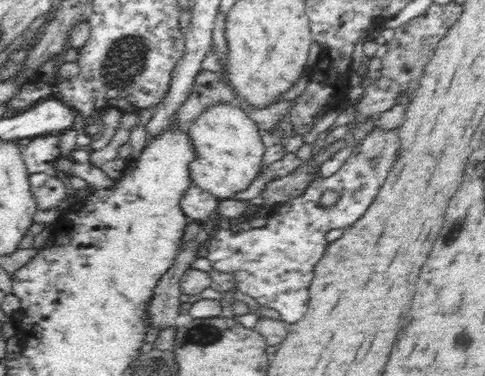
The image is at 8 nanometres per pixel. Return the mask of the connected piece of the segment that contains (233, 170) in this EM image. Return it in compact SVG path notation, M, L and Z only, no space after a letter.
M237 105L210 106L188 126L186 132L190 132L190 138L194 140L194 148L198 152L196 162L190 166L190 176L202 190L219 199L232 199L232 196L246 190L252 180L259 176L262 156L266 150L262 142L263 132Z

